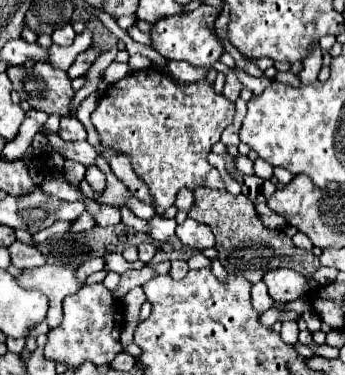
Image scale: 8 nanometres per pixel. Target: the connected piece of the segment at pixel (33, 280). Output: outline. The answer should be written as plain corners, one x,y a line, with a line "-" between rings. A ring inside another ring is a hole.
42,265
36,269
24,269
22,275
18,275
16,279
20,287
42,291
50,299
50,307
46,313
46,323
50,327
58,327
62,323
64,297
72,295
82,285
78,283
78,279
74,279
74,269
58,267
58,265

